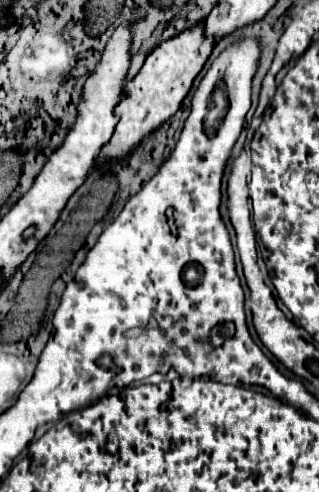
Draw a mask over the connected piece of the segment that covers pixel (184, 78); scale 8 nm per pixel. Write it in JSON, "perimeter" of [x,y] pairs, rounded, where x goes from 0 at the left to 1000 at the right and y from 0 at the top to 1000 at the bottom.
{"perimeter":[[[624,43],[618,51],[498,87],[467,108],[436,152],[398,169],[398,193],[386,197],[379,213],[361,217],[373,250],[361,258],[348,287],[317,303],[310,331],[348,319],[386,319],[386,311],[398,311],[404,299],[423,299],[448,278],[461,278],[480,262],[492,262],[505,250],[549,234],[549,226],[567,217],[567,205],[592,189],[605,161],[661,112],[674,83],[674,75],[643,71],[643,43]]]}

